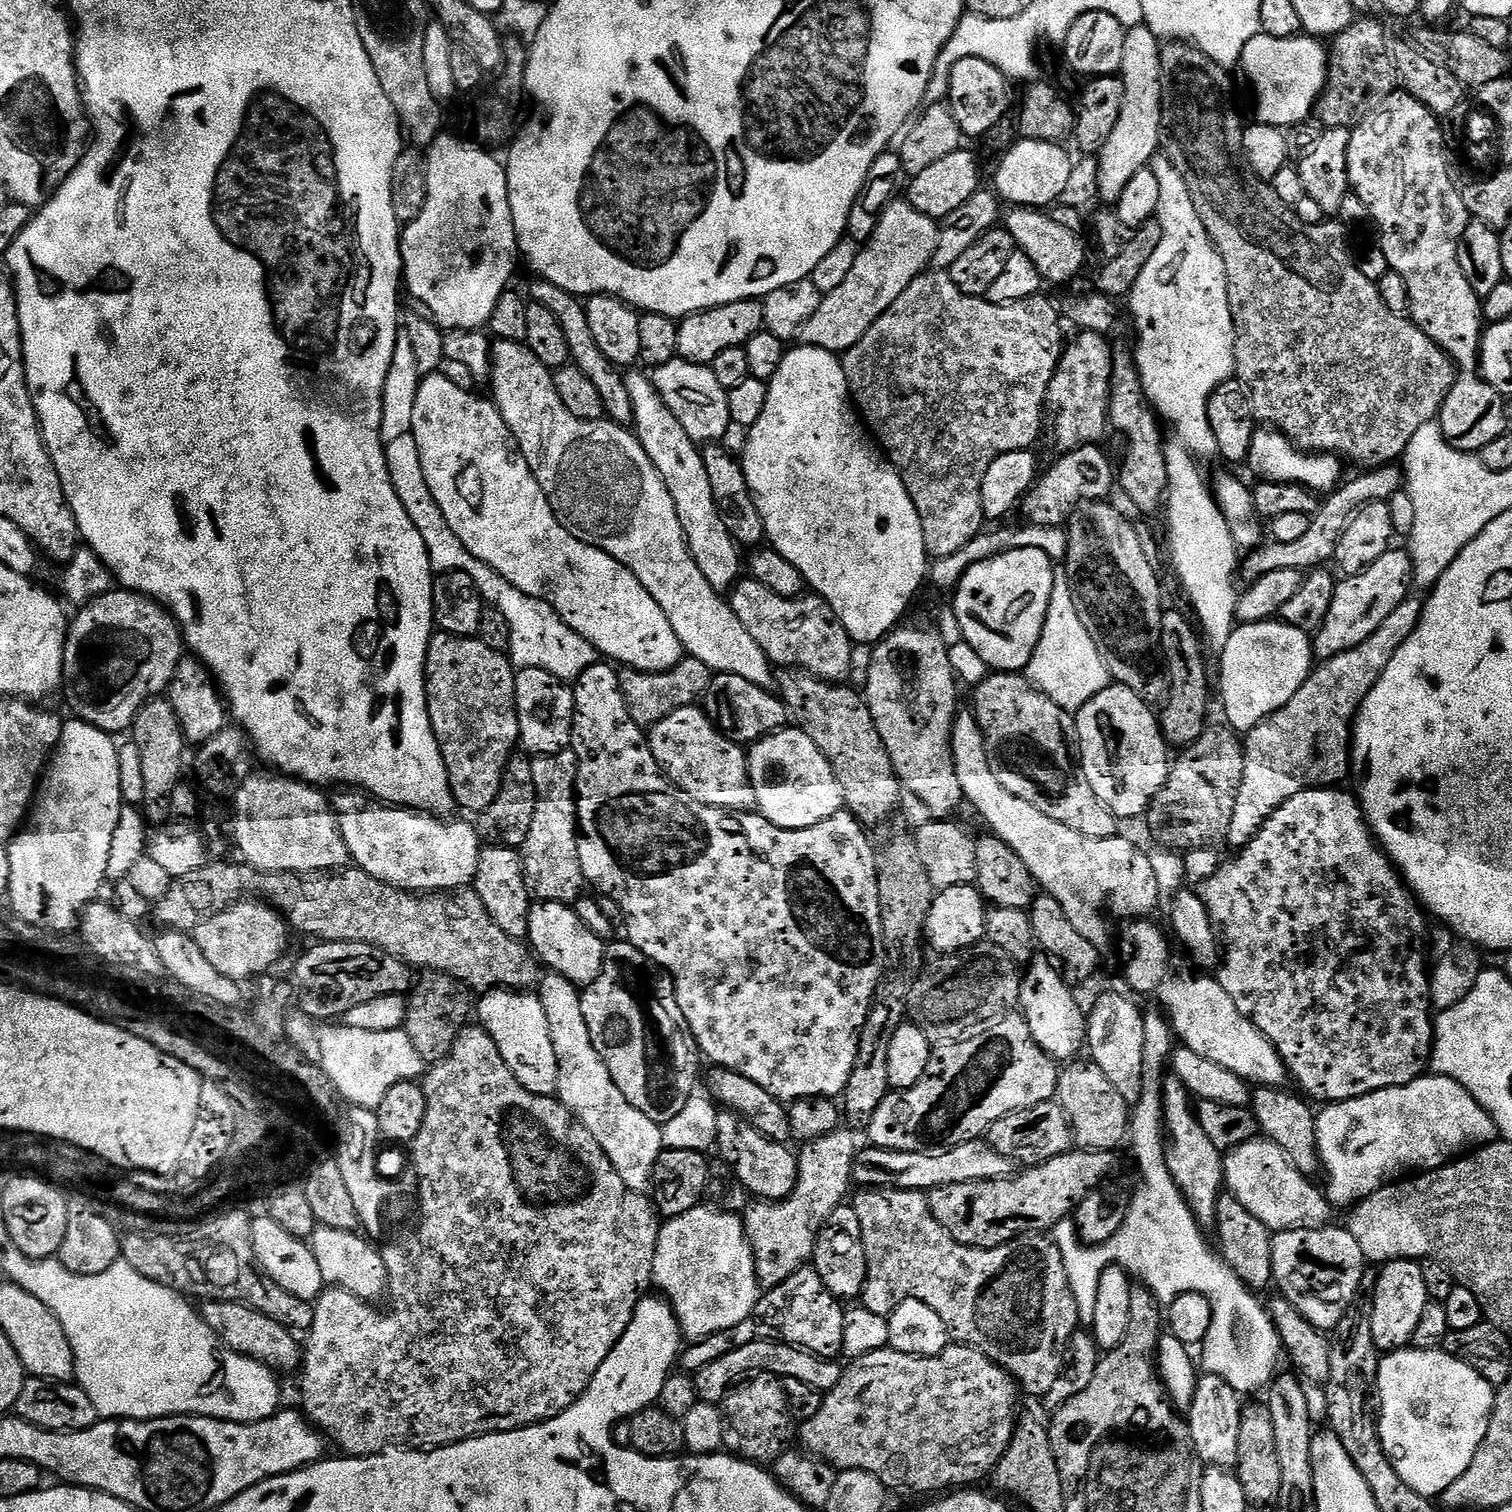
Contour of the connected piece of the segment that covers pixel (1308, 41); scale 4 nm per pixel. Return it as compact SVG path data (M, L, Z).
M1301 34L1290 38L1255 36L1240 55L1239 71L1244 71L1252 96L1256 99L1255 119L1262 124L1285 130L1309 119L1308 112L1317 107L1326 83L1328 52L1315 36Z

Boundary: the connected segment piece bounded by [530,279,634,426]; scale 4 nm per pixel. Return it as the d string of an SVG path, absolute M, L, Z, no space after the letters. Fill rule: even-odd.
M537 279L535 283L532 296L530 295L531 303L546 306L546 310L550 310L554 318L558 318L563 332L566 333L566 346L570 346L571 363L578 370L582 370L582 374L586 374L586 378L590 378L590 383L598 389L605 417L614 424L631 425L634 406L630 403L630 390L626 390L621 369L612 364L610 358L602 354L602 350L598 350L598 342L594 342L594 334L590 331L590 322L586 322L586 310L581 297L554 286L549 280Z

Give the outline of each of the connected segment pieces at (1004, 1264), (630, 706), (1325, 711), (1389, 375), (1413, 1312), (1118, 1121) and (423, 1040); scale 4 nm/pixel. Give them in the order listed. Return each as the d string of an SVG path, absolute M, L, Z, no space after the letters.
M882 1188L860 1190L857 1193L856 1201L851 1201L850 1207L858 1214L858 1222L862 1226L862 1246L866 1250L866 1282L862 1293L862 1307L870 1310L870 1314L889 1317L903 1300L926 1302L926 1306L930 1306L930 1310L934 1310L934 1314L938 1314L938 1318L946 1322L948 1335L955 1343L967 1344L970 1348L978 1349L982 1354L986 1354L986 1358L993 1360L998 1367L1006 1369L1023 1391L1025 1388L1030 1395L1036 1398L1044 1397L1050 1390L1050 1386L1058 1382L1058 1374L1064 1368L1070 1351L1068 1343L1072 1335L1077 1332L1079 1324L1076 1323L1080 1320L1080 1308L1076 1305L1076 1296L1072 1293L1071 1282L1068 1281L1071 1280L1070 1273L1066 1270L1066 1266L1062 1266L1062 1254L1058 1254L1058 1246L1053 1244L1047 1235L1033 1234L1019 1236L1016 1240L1007 1240L1004 1244L999 1244L997 1248L967 1248L965 1244L960 1244L954 1238L950 1238L947 1230L932 1217L928 1197L923 1192Z
M689 656L681 659L668 672L646 672L624 668L619 673L619 686L630 718L636 725L643 728L652 727L666 714L673 713L676 709L695 705L709 688L714 675L712 669L704 662Z
M1409 598L1354 650L1346 650L1329 660L1319 661L1302 682L1298 694L1286 706L1270 714L1243 737L1244 765L1242 786L1238 786L1238 802L1234 802L1234 818L1226 844L1232 850L1244 848L1258 830L1294 794L1302 790L1326 788L1348 780L1352 763L1352 734L1361 702L1374 690L1382 670L1390 666L1390 658L1398 654L1398 646L1414 634L1420 624L1422 604Z
M1168 42L1161 47L1160 50L1160 85L1164 91L1164 117L1162 118L1162 126L1164 131L1162 133L1162 152L1163 155L1168 155L1170 163L1176 167L1178 175L1184 179L1183 191L1190 198L1190 202L1194 206L1194 210L1198 210L1198 218L1202 218L1202 226L1206 226L1206 234L1212 239L1212 245L1220 251L1222 262L1226 266L1226 278L1228 279L1228 301L1230 302L1230 314L1234 318L1234 330L1236 331L1236 341L1234 342L1234 362L1236 363L1236 371L1234 373L1235 379L1240 381L1242 386L1246 386L1246 390L1250 394L1250 406L1254 410L1257 421L1261 425L1267 426L1277 432L1283 432L1293 444L1302 452L1309 454L1335 454L1337 457L1343 458L1345 461L1353 460L1356 464L1361 464L1359 467L1364 470L1371 470L1374 468L1381 468L1384 464L1391 464L1399 461L1403 457L1406 446L1410 446L1410 438L1414 438L1414 434L1422 426L1433 423L1439 417L1440 407L1446 398L1446 394L1450 392L1450 386L1457 378L1457 371L1454 369L1453 362L1446 353L1440 349L1430 338L1426 338L1426 334L1422 334L1422 330L1415 324L1408 316L1399 316L1398 314L1390 314L1390 310L1386 310L1386 302L1382 302L1382 294L1380 293L1380 285L1377 281L1368 280L1366 274L1362 274L1360 265L1354 252L1348 249L1348 240L1345 229L1336 222L1325 222L1322 224L1304 224L1296 216L1295 207L1286 202L1282 202L1282 198L1278 198L1278 194L1274 194L1271 183L1266 180L1260 180L1253 176L1251 171L1243 170L1240 172L1240 164L1245 163L1244 159L1244 129L1246 127L1246 120L1240 117L1240 112L1236 109L1236 100L1232 97L1232 84L1228 81L1229 73L1225 69L1218 67L1217 64L1201 56L1196 51L1195 47L1189 46L1184 42Z
M1390 1260L1379 1269L1374 1290L1374 1318L1370 1318L1370 1331L1374 1334L1374 1346L1381 1354L1399 1352L1409 1347L1414 1338L1414 1330L1422 1319L1422 1310L1428 1305L1428 1291L1426 1281L1422 1279L1422 1270L1415 1260Z
M1090 1058L1073 1059L1059 1069L1054 1100L1055 1103L1059 1104L1070 1122L1072 1138L1077 1149L1089 1152L1111 1152L1119 1149L1118 1146L1123 1140L1125 1143L1129 1139L1128 1118L1130 1105L1126 1102L1126 1098L1122 1098L1122 1094L1118 1094L1118 1090L1114 1090L1114 1085L1110 1083L1110 1078L1106 1078L1105 1072Z
M424 972L423 975L415 981L414 987L410 992L408 1000L408 1017L403 1026L403 1031L407 1032L410 1042L414 1042L414 1050L423 1058L425 1065L431 1066L437 1064L439 1060L445 1060L454 1046L460 1031L469 1023L468 1015L474 1012L473 993L460 980L450 978L441 972Z

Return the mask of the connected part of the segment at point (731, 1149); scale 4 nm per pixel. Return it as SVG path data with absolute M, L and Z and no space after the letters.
M720 1110L717 1111L716 1117L718 1130L715 1147L720 1148L721 1158L732 1167L730 1172L734 1179L742 1182L742 1186L753 1197L770 1201L785 1200L798 1182L800 1162L797 1153L791 1152L787 1143L763 1136L736 1112Z

